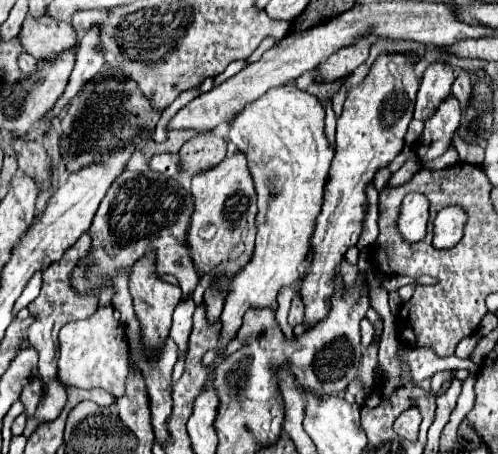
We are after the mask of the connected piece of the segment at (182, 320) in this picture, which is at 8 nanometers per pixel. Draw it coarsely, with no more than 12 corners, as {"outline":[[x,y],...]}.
{"outline":[[194,301],[174,311],[172,339],[184,353],[192,329]]}

